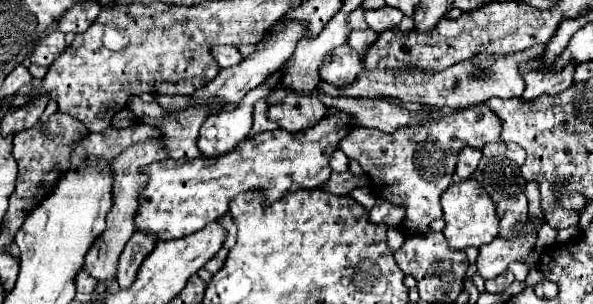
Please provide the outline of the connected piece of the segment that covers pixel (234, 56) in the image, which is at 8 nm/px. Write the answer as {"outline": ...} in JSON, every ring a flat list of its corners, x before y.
{"outline":[[213,46,211,52,213,52,213,58,217,60,220,68,237,65,243,60,235,46]]}

